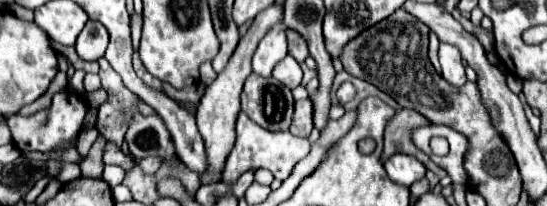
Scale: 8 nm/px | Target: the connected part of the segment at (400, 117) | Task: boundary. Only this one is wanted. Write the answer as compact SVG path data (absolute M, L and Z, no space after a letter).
M402 109L398 111L388 123L386 123L386 131L384 131L384 151L382 151L382 163L386 163L392 155L396 153L404 153L404 155L412 155L418 161L422 161L426 165L426 169L434 171L440 179L446 175L444 169L440 169L436 163L432 163L428 159L428 155L424 155L412 141L410 141L410 131L412 127L424 125L428 123L422 115L418 115L418 111L414 109Z

